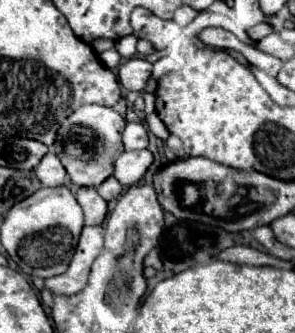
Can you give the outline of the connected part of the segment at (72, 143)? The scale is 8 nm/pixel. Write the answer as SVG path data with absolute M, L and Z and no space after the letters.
M82 105L76 109L56 135L56 155L60 157L68 177L76 187L100 185L114 171L114 159L122 153L122 129L126 121L112 107L106 105Z

